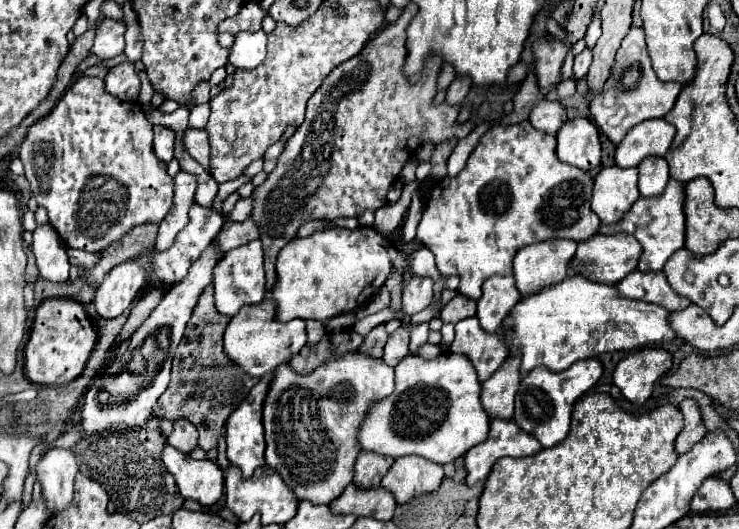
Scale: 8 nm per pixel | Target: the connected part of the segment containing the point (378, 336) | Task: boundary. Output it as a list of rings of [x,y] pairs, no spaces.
[[[380,324],[380,326],[376,326],[376,328],[364,338],[364,342],[360,344],[358,352],[360,352],[360,354],[366,354],[366,356],[372,356],[372,358],[382,358],[382,350],[384,350],[386,340],[388,340],[386,326]]]

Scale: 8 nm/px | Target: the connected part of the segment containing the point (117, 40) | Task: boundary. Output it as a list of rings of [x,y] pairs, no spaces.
[[[102,18],[98,22],[92,54],[96,54],[98,60],[108,60],[124,52],[124,30],[126,24],[122,20],[110,20]]]

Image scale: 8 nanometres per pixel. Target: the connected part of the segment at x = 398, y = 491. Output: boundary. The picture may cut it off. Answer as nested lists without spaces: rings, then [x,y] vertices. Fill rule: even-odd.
[[[402,456],[382,478],[382,486],[394,494],[398,504],[406,504],[414,496],[438,490],[442,478],[444,472],[440,464],[422,456]]]

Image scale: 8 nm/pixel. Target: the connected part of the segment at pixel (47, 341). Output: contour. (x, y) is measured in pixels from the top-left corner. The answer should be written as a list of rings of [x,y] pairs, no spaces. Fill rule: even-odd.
[[[66,298],[46,300],[36,310],[36,320],[24,350],[26,376],[42,386],[68,384],[82,374],[94,344],[96,344],[96,330],[80,302]]]

